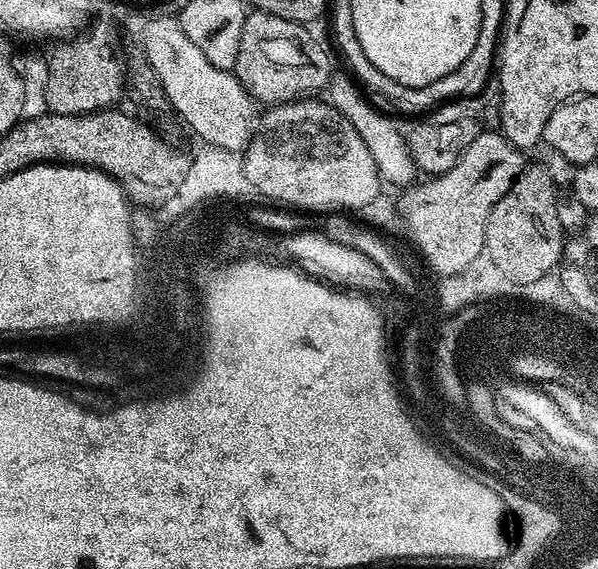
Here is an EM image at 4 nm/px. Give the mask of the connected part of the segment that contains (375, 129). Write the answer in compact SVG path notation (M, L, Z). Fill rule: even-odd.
M335 74L332 79L334 108L360 133L364 145L368 145L368 153L372 153L372 161L376 161L378 173L383 184L391 183L395 189L406 189L411 186L414 175L419 174L418 166L410 155L410 144L404 131L401 131L386 115L381 115L368 100L362 96L362 91L346 75Z

